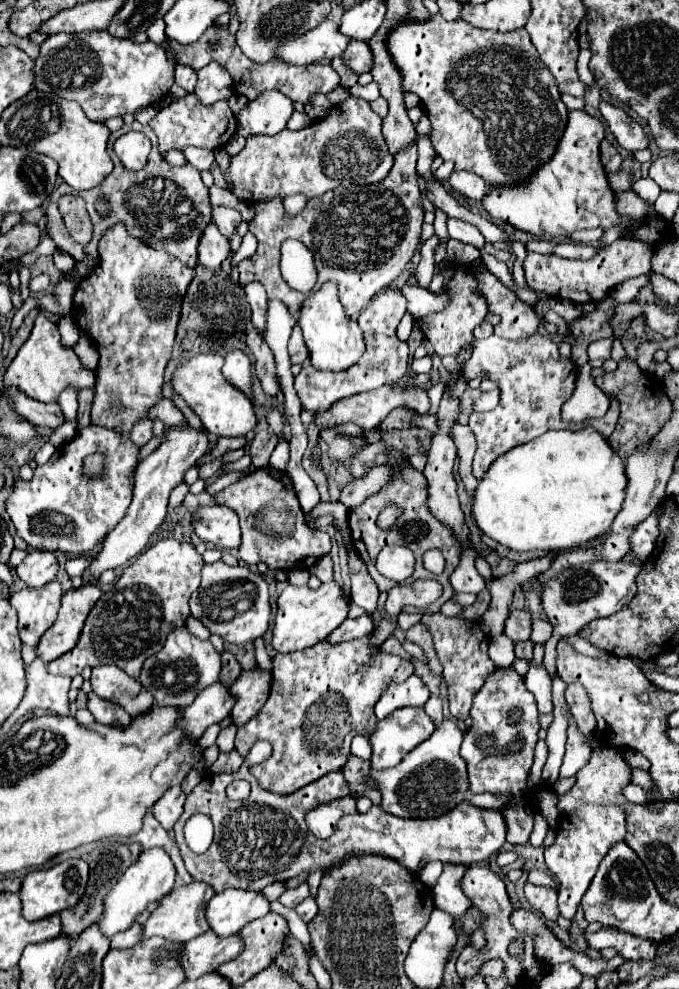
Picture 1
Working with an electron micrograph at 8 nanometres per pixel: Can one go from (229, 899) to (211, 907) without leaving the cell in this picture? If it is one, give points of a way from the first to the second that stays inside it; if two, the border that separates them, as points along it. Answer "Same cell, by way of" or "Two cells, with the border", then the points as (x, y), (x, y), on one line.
Same cell, by way of (220, 903)

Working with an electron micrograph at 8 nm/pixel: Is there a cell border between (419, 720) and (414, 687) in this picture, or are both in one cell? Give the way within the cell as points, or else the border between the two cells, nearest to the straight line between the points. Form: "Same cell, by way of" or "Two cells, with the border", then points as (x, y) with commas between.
Two cells, with the border (377, 720), (383, 720), (384, 718), (386, 718), (386, 716), (393, 714), (396, 710), (399, 710), (400, 708), (405, 708), (408, 706), (424, 706)

